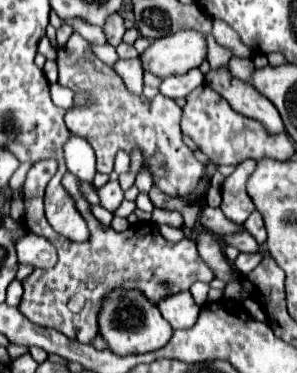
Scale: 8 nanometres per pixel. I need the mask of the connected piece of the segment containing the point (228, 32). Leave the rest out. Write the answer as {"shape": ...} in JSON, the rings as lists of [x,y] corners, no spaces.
{"shape":[[[214,20],[212,36],[214,36],[214,40],[216,40],[222,48],[228,48],[234,56],[238,56],[238,58],[252,58],[252,50],[242,44],[242,40],[238,38],[238,34],[236,34],[226,22]]]}

